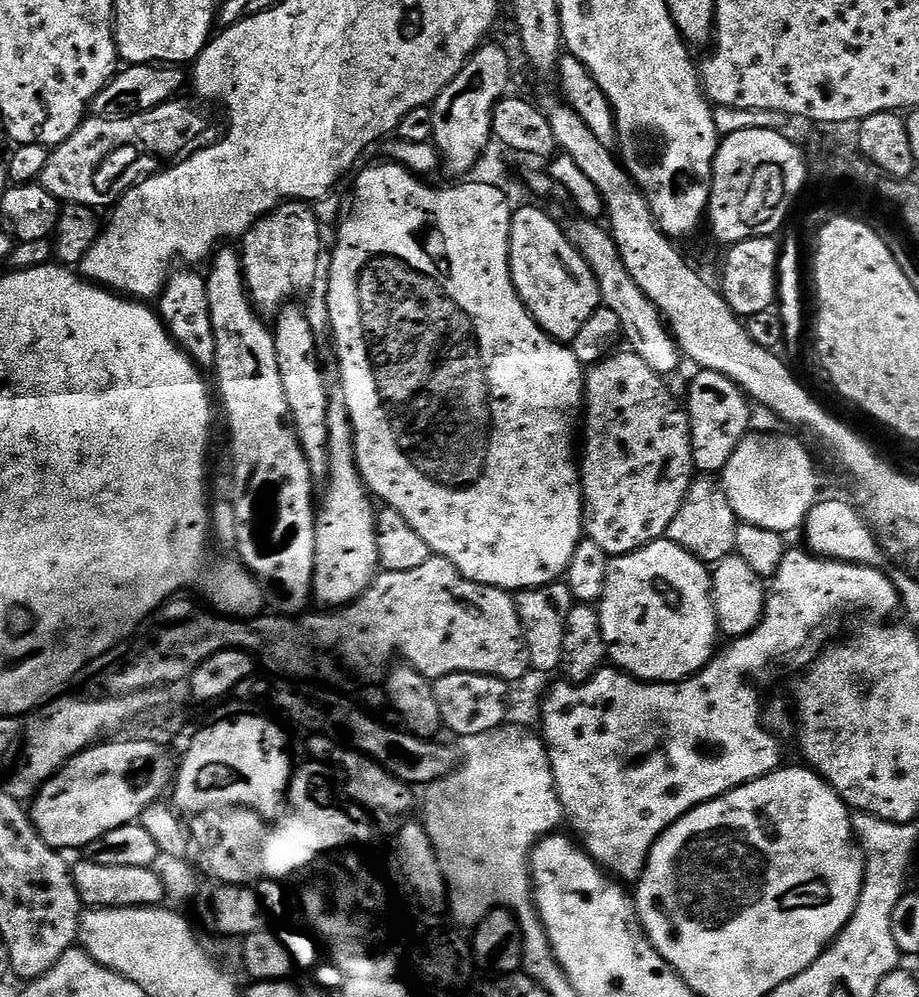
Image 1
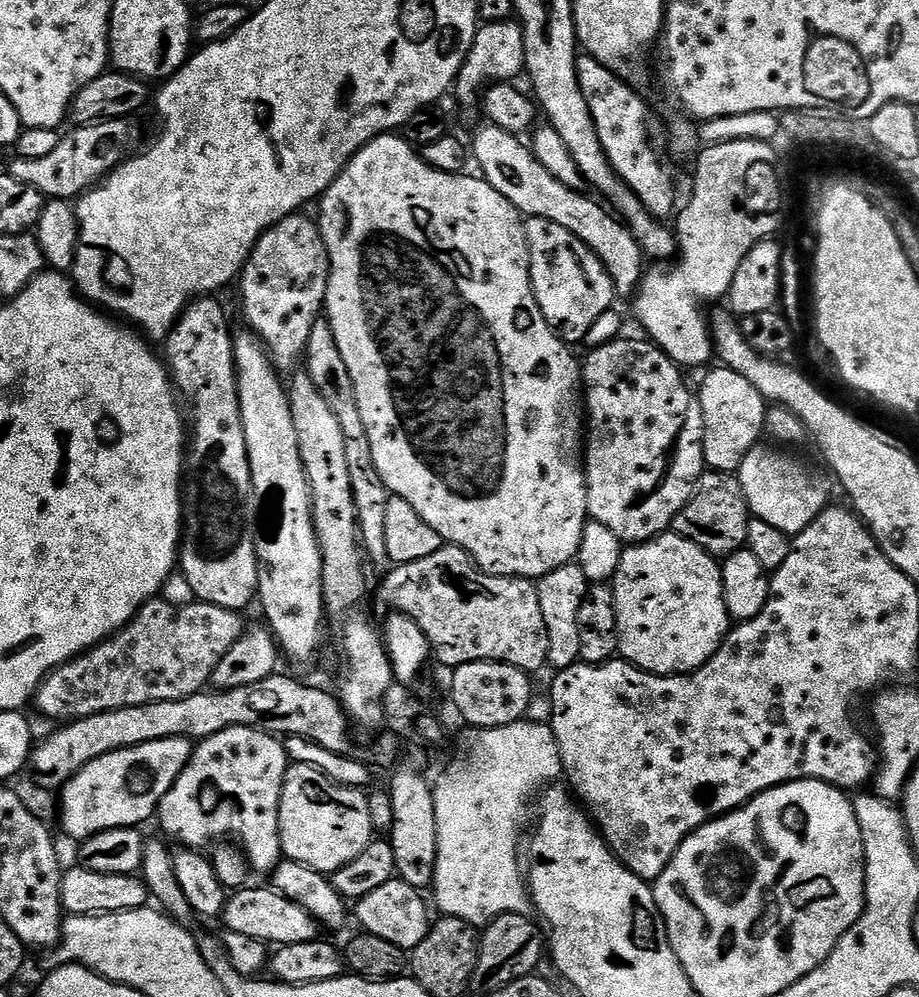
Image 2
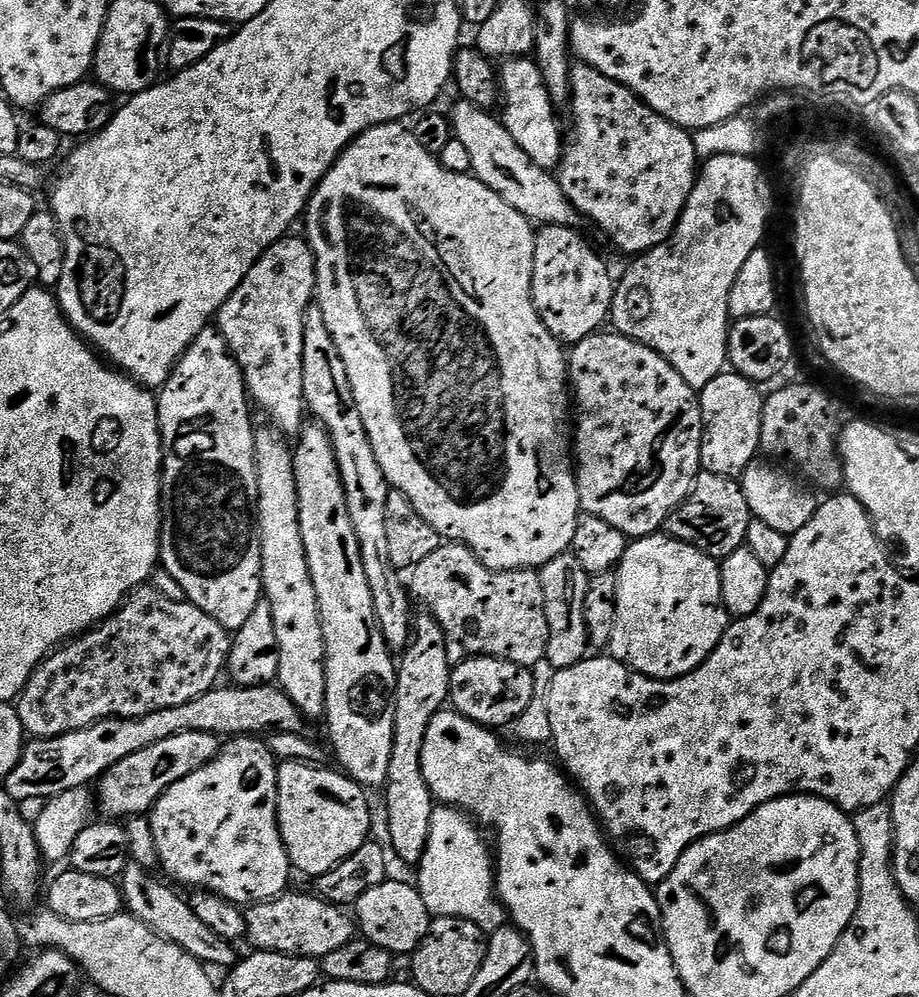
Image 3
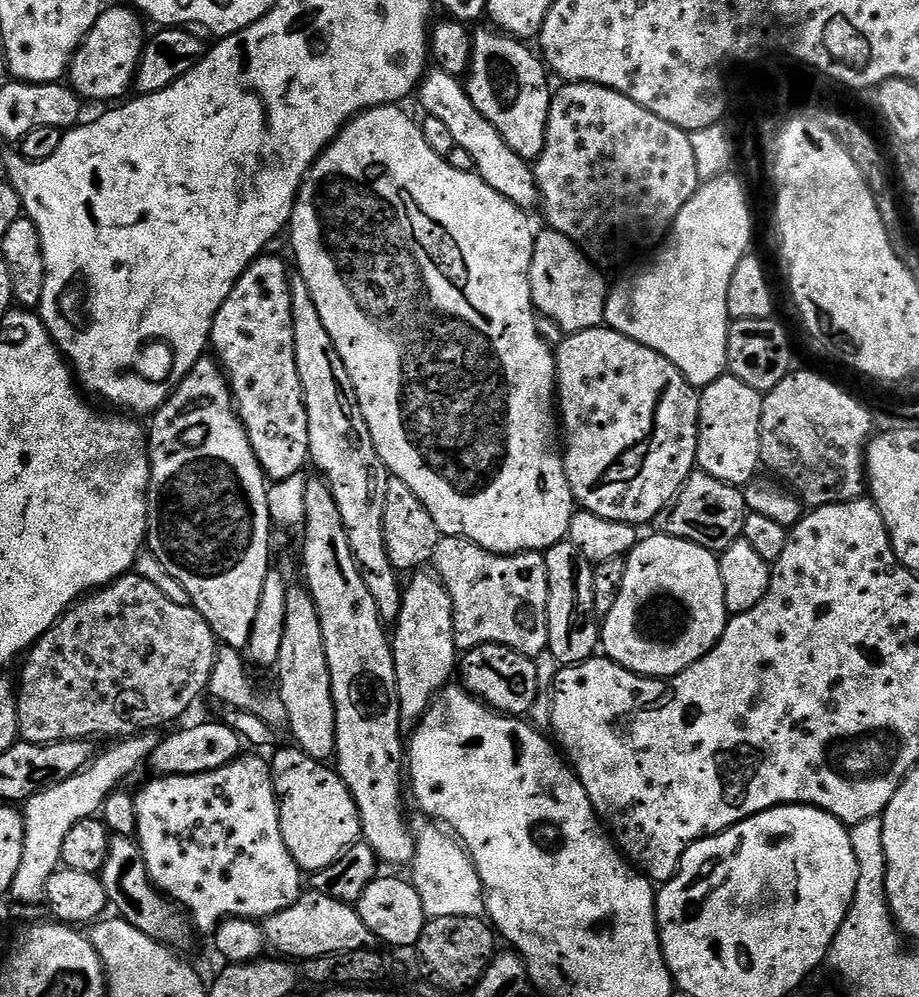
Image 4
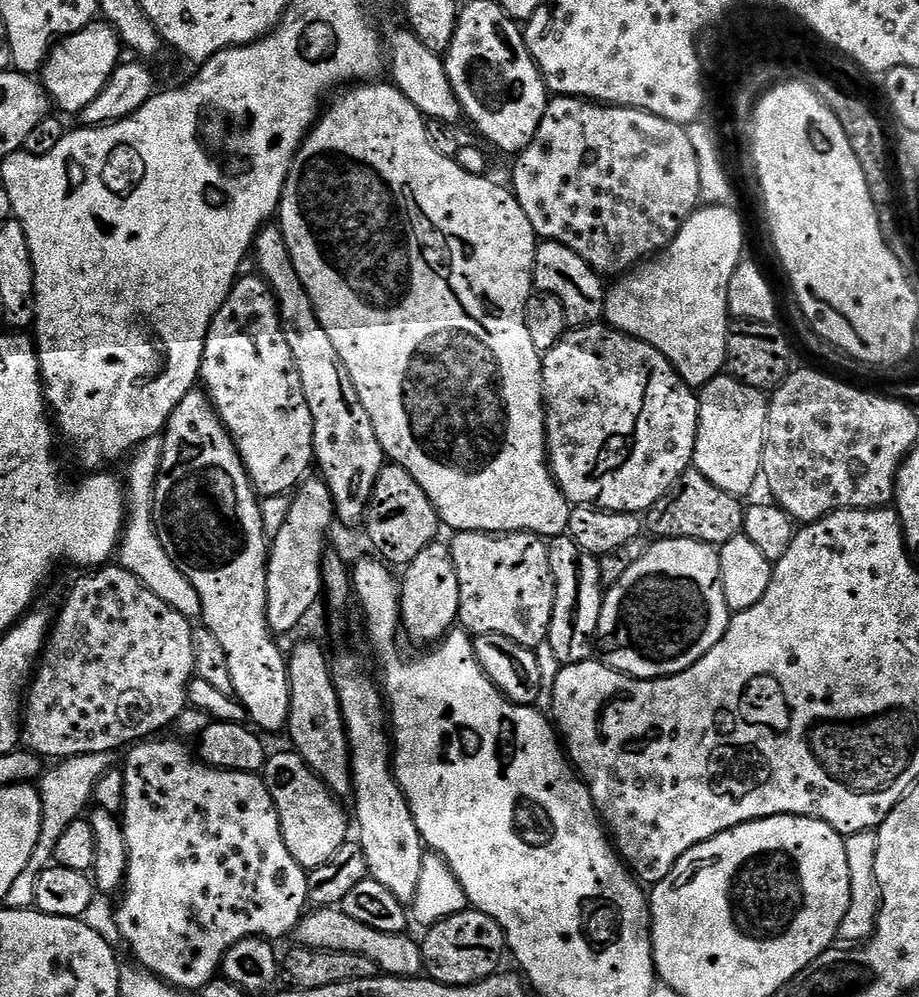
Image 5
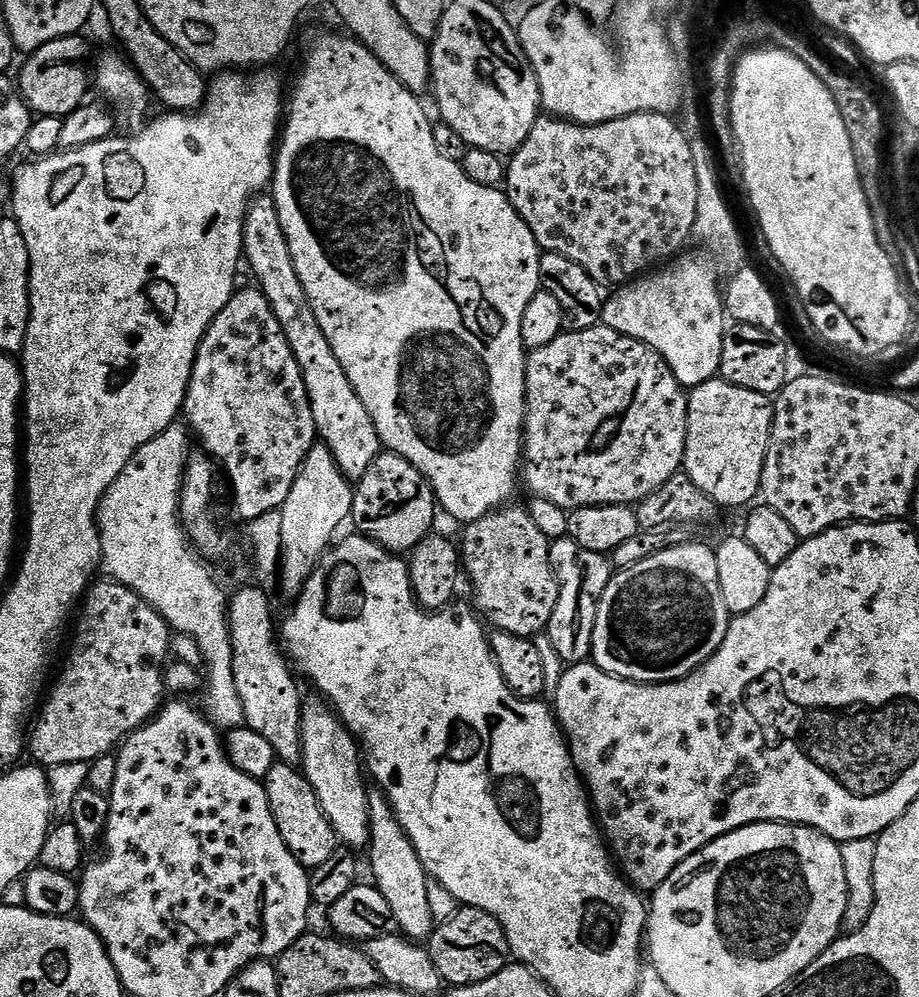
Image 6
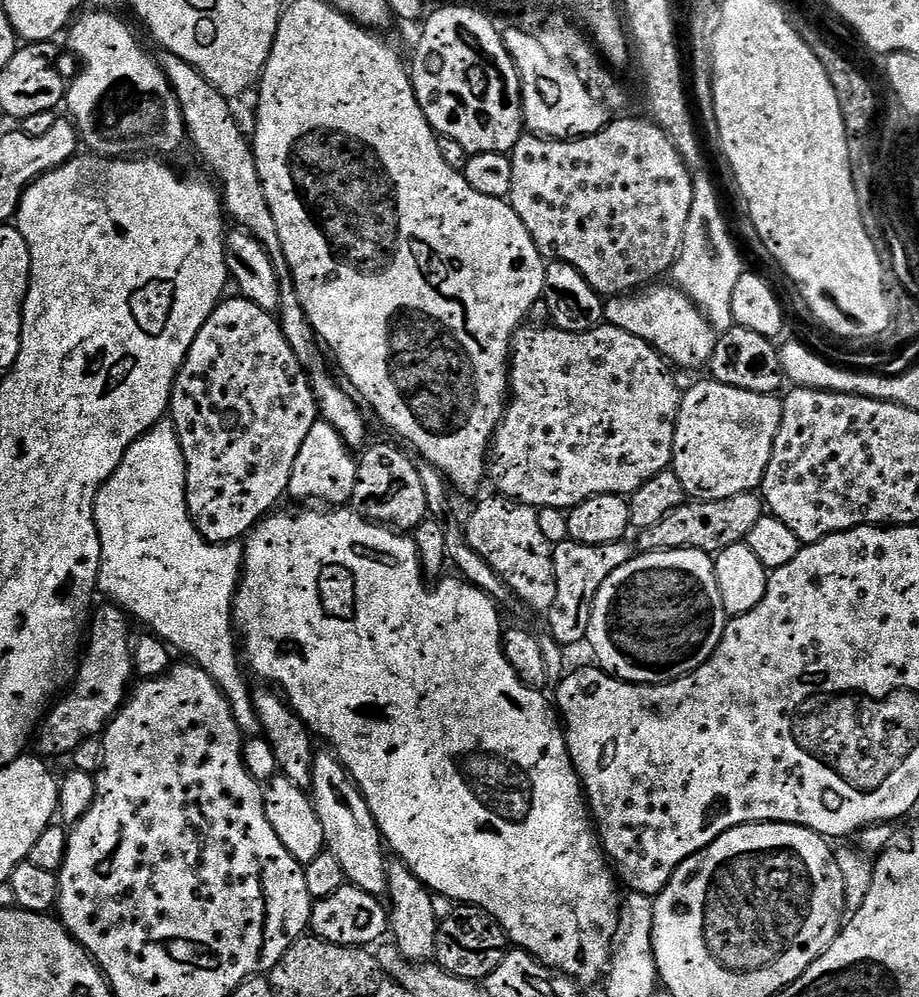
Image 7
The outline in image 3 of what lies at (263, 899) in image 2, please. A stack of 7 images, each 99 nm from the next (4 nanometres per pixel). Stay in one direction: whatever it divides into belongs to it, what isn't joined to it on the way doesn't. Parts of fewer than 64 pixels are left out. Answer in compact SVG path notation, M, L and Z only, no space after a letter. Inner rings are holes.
M289 890L283 896L276 896L272 900L263 900L257 904L251 905L244 912L246 918L246 930L248 931L247 943L252 943L253 949L262 951L276 951L295 953L298 956L310 956L323 958L330 954L330 950L338 950L341 946L346 946L354 938L354 920L351 915L348 916L343 907L339 904L332 904L329 900L324 900L319 894L307 896L304 892L295 892Z

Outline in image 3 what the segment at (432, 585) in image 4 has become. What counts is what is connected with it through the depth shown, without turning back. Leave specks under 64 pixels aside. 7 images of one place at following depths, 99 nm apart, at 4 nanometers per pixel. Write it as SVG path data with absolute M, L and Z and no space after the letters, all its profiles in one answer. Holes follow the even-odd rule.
M417 615L412 621L412 638L396 665L394 738L390 750L390 770L382 789L384 812L388 815L387 843L391 855L412 866L419 865L428 845L430 818L434 807L434 797L422 774L422 742L436 713L449 703L448 691L453 667L448 661L444 631L440 623L430 615Z

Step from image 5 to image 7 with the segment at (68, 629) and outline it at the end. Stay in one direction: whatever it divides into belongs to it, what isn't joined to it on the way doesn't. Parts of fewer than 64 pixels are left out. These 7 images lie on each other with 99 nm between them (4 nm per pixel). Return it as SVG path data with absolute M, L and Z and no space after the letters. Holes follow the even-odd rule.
M104 602L98 608L90 616L86 647L76 669L76 679L72 681L66 695L55 701L38 729L39 751L45 757L67 757L82 741L99 737L108 723L120 713L130 695L130 685L134 680L134 635L128 625L130 617L123 608L112 602Z

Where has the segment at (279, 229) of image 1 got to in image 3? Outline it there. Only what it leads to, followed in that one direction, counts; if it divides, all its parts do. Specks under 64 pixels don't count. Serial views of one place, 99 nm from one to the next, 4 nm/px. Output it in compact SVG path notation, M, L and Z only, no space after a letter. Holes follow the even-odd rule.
M295 234L284 236L278 242L274 242L265 252L254 262L254 266L250 266L250 270L246 274L246 278L242 278L242 282L238 282L238 288L230 294L230 298L226 298L226 302L221 306L220 311L214 317L215 327L222 334L222 338L226 338L228 348L232 352L232 357L238 362L238 366L244 372L244 385L248 387L248 395L253 405L261 404L266 411L272 415L271 423L277 432L285 437L292 438L299 433L300 429L306 422L306 405L304 403L304 379L302 378L302 366L304 359L302 358L302 346L304 345L304 311L308 309L309 304L313 303L316 294L316 259L312 253L312 248L308 245L307 239L300 240Z

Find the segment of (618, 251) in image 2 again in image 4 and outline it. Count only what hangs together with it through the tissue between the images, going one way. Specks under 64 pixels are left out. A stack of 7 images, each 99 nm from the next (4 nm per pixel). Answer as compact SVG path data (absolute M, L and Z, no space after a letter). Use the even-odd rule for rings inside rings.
M432 70L421 80L418 89L420 104L427 115L438 118L450 130L456 147L466 150L474 158L475 173L481 176L491 188L498 190L510 202L520 208L532 210L541 203L540 188L536 185L536 173L529 161L523 160L498 134L498 130L474 106L468 96L467 87L457 77L439 70Z

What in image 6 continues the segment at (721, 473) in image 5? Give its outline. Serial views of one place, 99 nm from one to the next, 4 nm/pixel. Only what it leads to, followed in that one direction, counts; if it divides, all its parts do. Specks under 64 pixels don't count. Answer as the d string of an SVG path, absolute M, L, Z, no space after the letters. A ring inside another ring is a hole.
M722 379L707 380L704 384L700 384L697 388L691 389L687 393L688 398L688 425L686 426L686 450L684 451L684 467L683 475L688 476L694 482L694 486L698 486L698 490L702 490L702 494L709 496L714 503L721 509L724 508L740 508L743 504L751 505L752 499L760 496L760 483L762 482L762 470L766 462L766 450L770 442L770 430L772 429L772 405L773 401L769 397L758 394L754 390L742 390L742 386L734 386L730 382Z

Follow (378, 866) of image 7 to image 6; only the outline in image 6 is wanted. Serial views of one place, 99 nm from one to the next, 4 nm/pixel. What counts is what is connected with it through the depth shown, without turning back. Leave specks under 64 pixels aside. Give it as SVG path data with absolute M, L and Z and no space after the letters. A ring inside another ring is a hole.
M323 698L315 699L305 699L300 705L304 777L310 782L330 826L336 831L337 841L352 850L367 849L370 838L370 788L364 785L366 772L362 767L362 749L356 737L333 712L331 704Z

